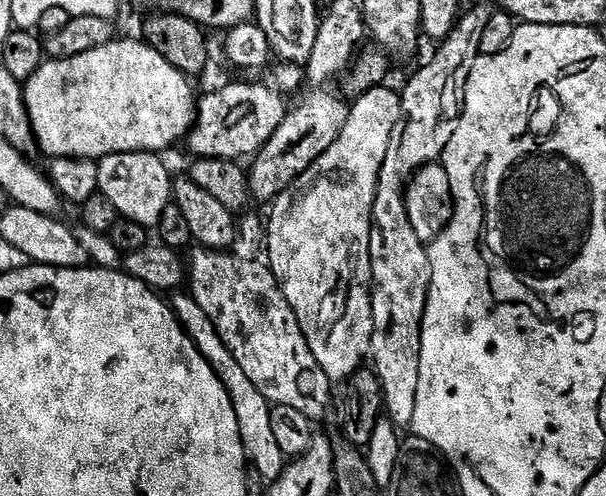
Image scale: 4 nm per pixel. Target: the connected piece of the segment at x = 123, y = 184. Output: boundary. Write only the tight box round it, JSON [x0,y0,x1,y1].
[96,152,173,228]

